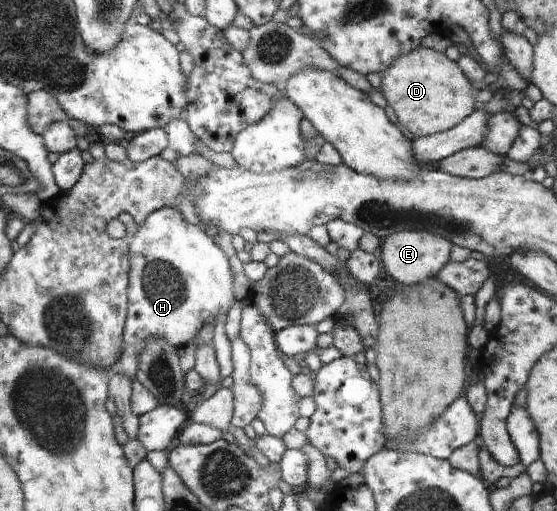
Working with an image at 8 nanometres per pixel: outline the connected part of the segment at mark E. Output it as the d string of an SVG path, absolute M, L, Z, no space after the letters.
M404 230L393 233L384 239L382 251L380 251L383 274L390 275L394 282L404 286L428 281L428 279L436 277L444 264L450 260L452 246L451 241L428 233L426 230Z

